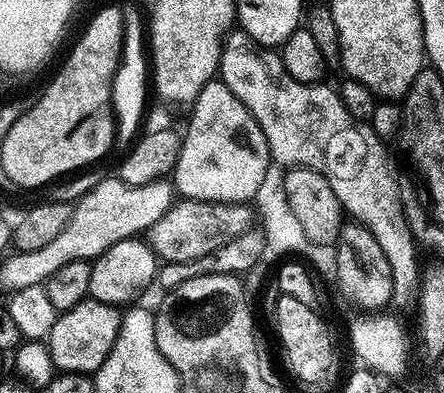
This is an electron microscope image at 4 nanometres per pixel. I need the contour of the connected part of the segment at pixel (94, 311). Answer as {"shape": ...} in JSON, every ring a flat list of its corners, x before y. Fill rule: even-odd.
{"shape":[[90,297,73,305,73,309,56,314,53,329,45,340,56,368,63,373,72,371,78,375,91,375,98,371,105,357,109,357,113,341,117,341,122,320,120,308]]}

